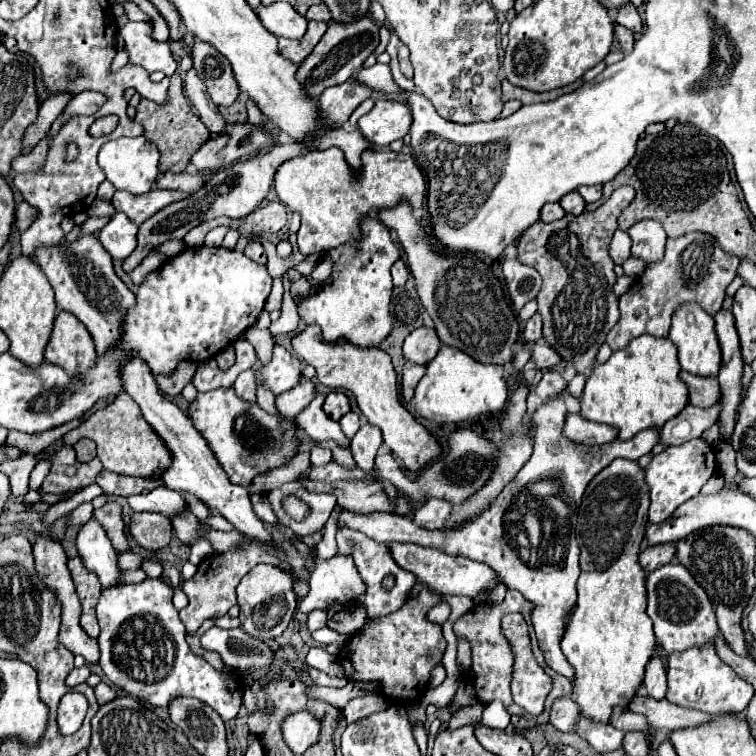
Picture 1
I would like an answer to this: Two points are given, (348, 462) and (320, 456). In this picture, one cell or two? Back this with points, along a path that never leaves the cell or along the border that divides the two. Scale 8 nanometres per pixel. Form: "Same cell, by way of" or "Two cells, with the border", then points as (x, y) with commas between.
Two cells, with the border (316, 445), (323, 446), (323, 448), (329, 448), (329, 450), (331, 450), (333, 453), (333, 460)

